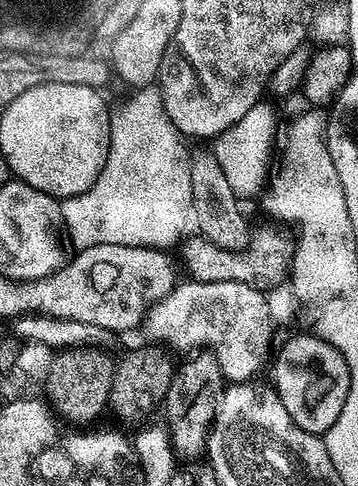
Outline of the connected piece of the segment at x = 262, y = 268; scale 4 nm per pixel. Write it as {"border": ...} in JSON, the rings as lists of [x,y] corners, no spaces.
{"border":[[[266,231],[253,234],[244,251],[222,251],[201,237],[192,237],[183,244],[184,259],[188,262],[188,271],[197,283],[210,281],[238,281],[249,283],[251,287],[267,293],[283,284],[290,275],[290,243],[284,239],[275,239]]]}

